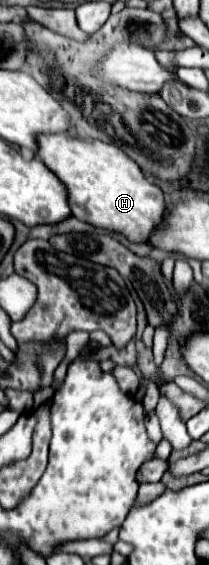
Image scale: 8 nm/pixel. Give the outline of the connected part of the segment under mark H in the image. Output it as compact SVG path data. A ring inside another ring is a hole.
M75 132L39 136L39 154L45 166L57 174L69 194L75 218L125 236L133 244L147 244L165 218L165 198L159 186L145 180L143 172L123 150L99 140L79 140Z

